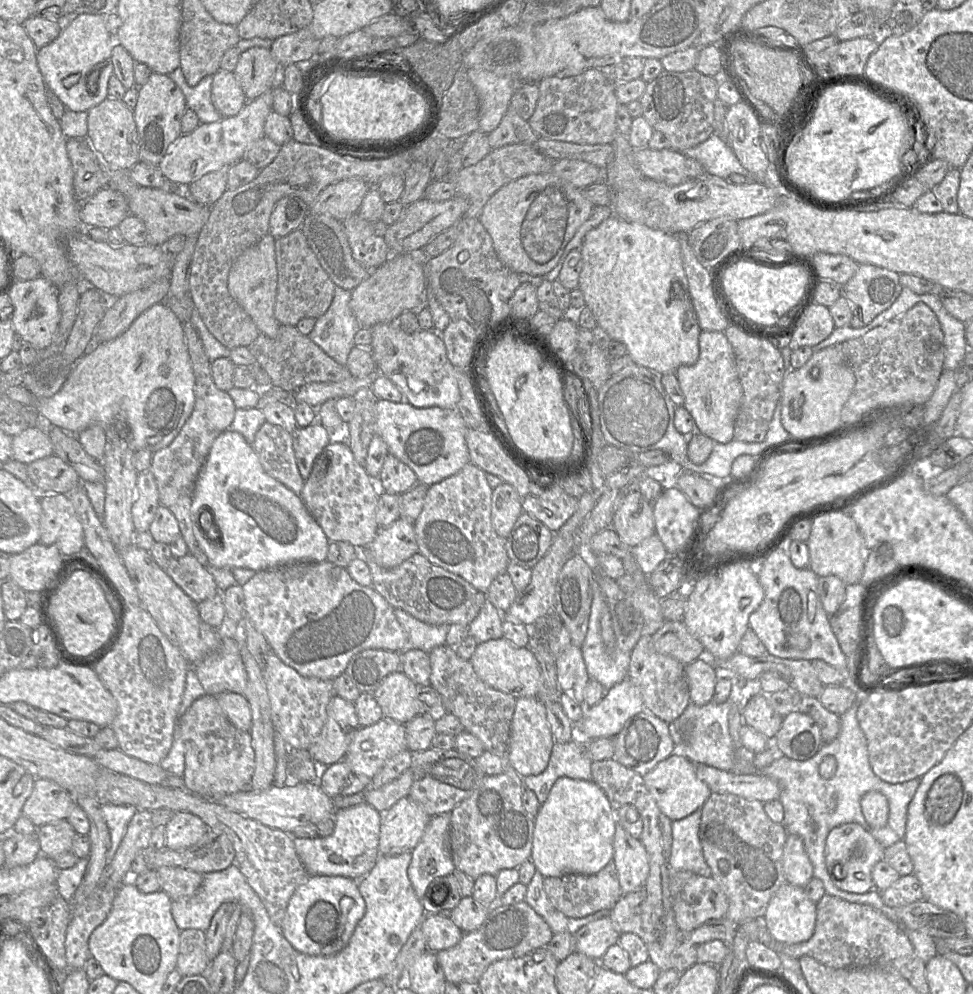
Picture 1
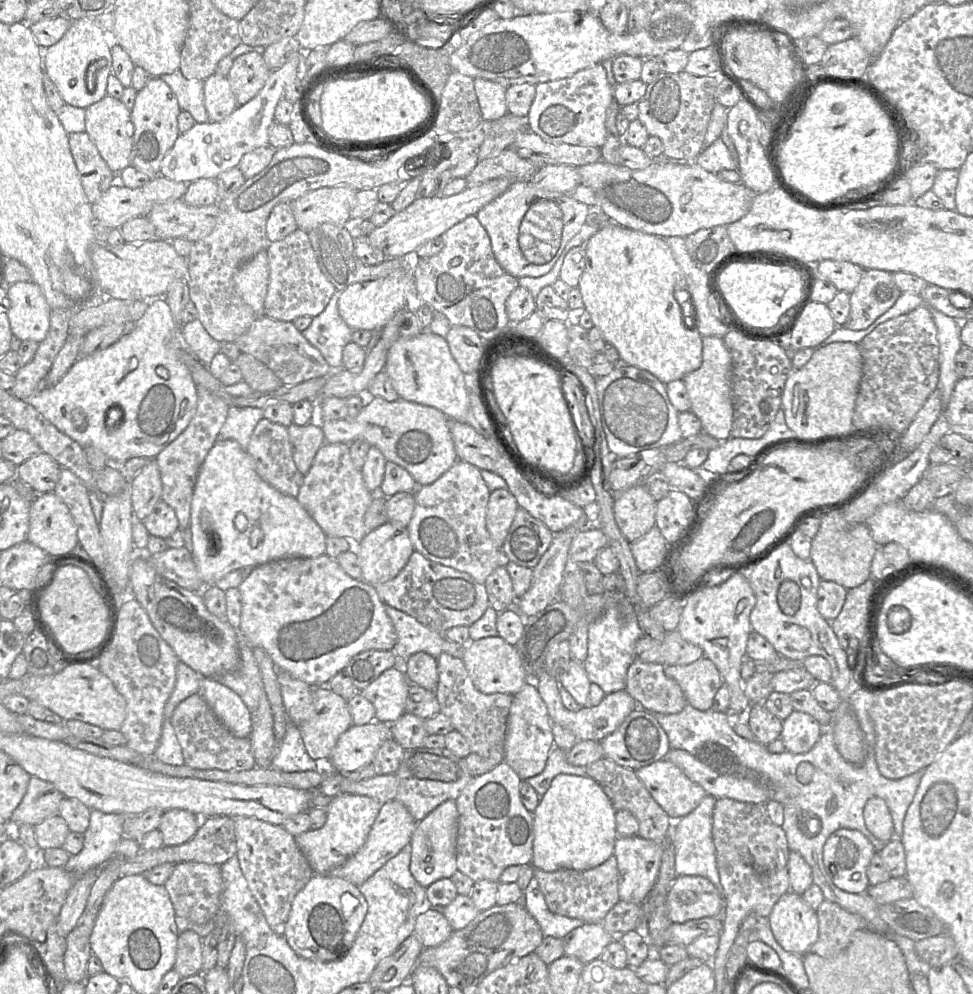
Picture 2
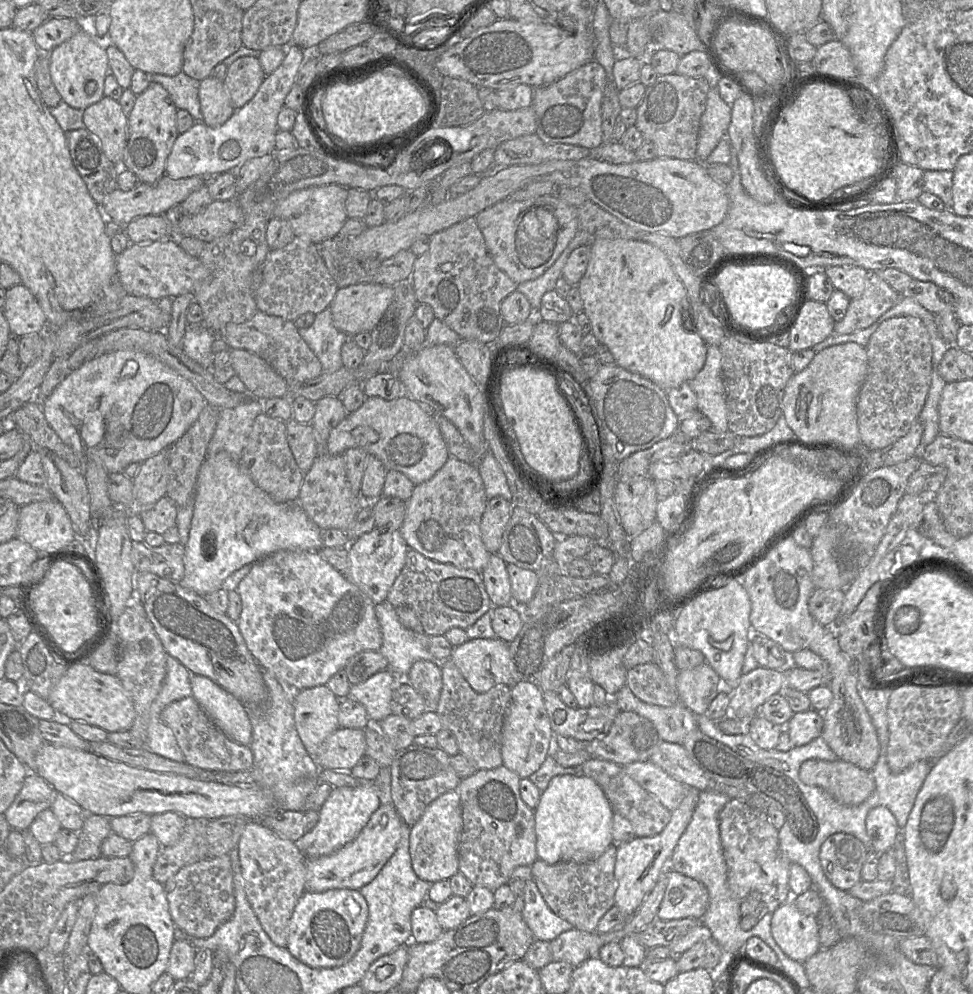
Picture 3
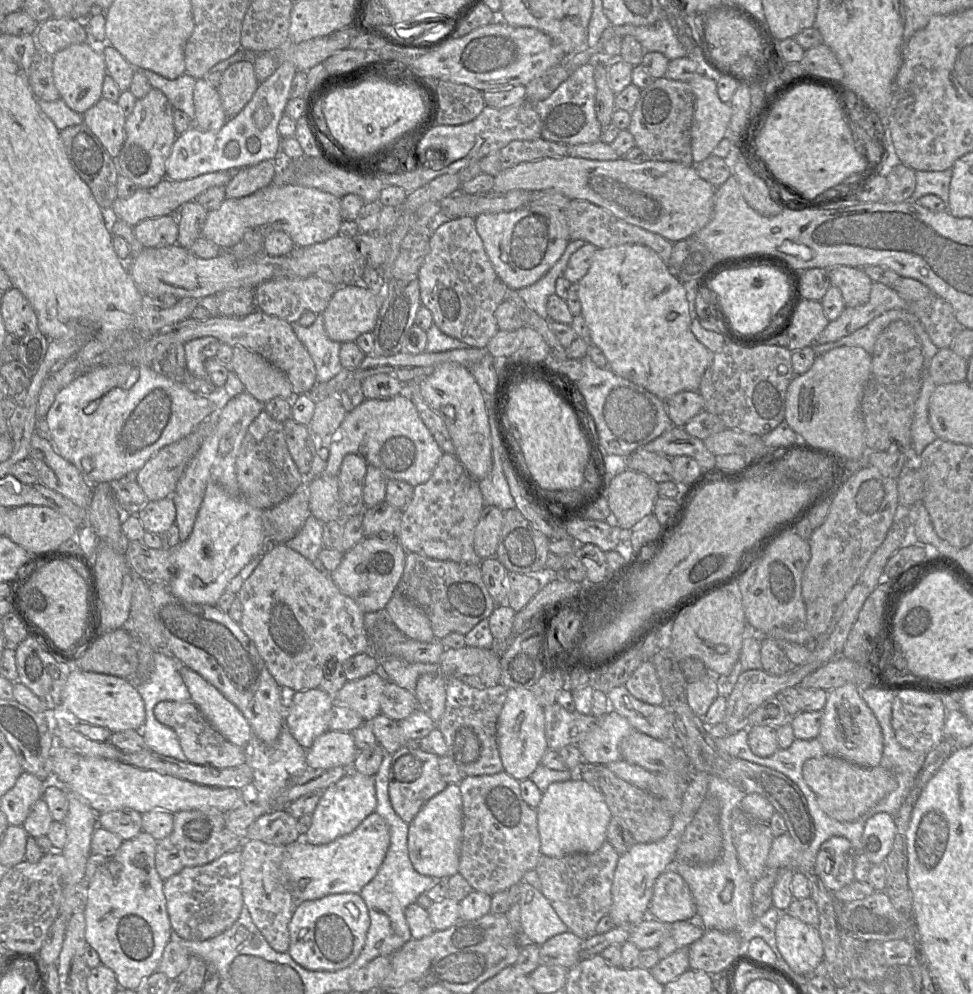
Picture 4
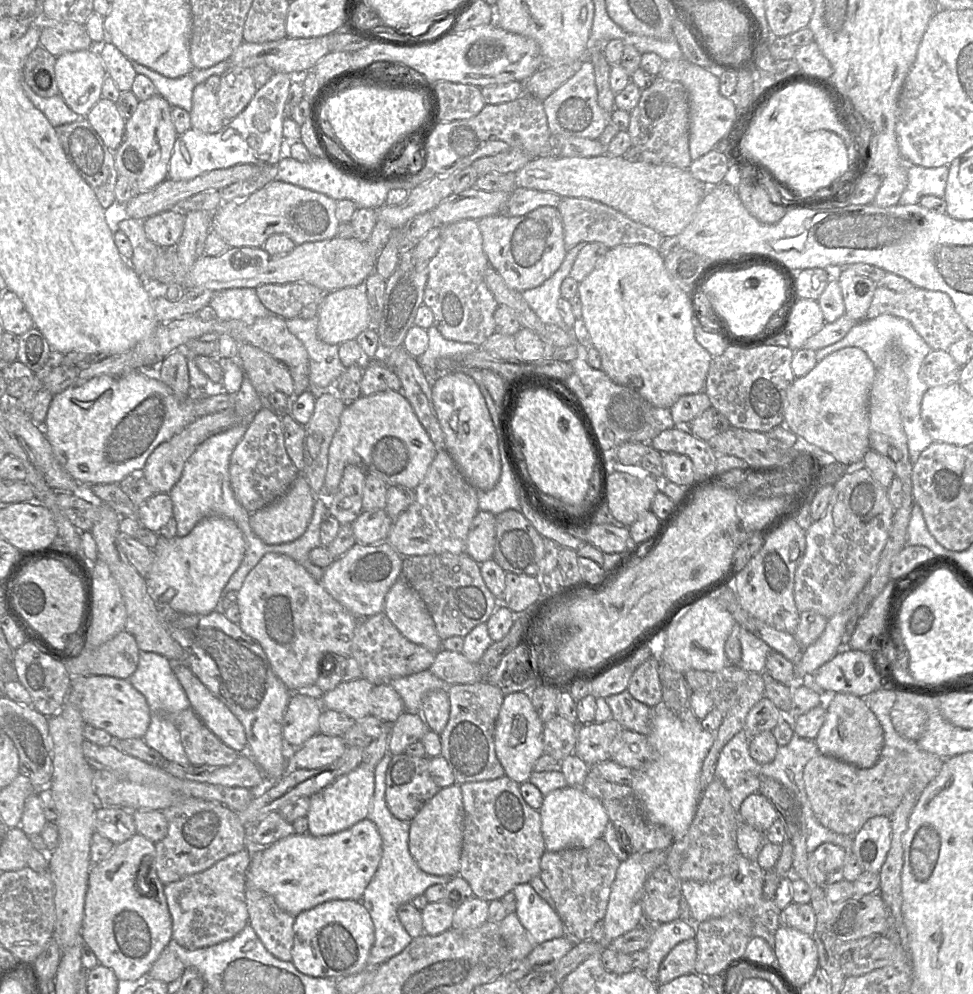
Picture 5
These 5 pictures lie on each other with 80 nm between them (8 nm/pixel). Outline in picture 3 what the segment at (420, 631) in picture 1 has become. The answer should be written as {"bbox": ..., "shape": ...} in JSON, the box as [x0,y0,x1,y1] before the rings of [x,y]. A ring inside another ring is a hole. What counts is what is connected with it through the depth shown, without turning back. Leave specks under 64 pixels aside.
{"bbox":[375,602,435,679],"shape":[[[387,602],[375,605],[375,614],[382,634],[379,652],[388,661],[387,670],[405,679],[416,661],[435,660],[427,648],[429,636],[404,627],[392,605]]]}

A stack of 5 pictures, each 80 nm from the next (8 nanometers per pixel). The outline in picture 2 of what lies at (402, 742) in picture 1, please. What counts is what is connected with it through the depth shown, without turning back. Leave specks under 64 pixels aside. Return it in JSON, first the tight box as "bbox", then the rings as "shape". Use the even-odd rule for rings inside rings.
{"bbox":[328,720,392,774],"shape":[[[374,720],[365,725],[352,725],[338,738],[328,759],[329,766],[340,774],[351,773],[362,766],[371,764],[381,744],[389,739],[392,739],[392,734],[388,723]]]}

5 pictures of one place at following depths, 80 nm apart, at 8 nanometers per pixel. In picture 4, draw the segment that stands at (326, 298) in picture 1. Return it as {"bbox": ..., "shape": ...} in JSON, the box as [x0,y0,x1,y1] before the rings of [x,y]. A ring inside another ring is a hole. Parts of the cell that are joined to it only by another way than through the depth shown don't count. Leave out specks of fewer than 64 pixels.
{"bbox":[255,276,337,323],"shape":[[[316,276],[307,278],[271,279],[255,288],[256,307],[262,312],[281,318],[289,323],[297,322],[306,311],[322,313],[337,287]]]}

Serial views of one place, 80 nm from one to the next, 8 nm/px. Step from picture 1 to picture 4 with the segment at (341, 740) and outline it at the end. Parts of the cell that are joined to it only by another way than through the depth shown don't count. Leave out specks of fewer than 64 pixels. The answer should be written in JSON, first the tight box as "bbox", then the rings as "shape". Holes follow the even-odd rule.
{"bbox":[285,687,334,749],"shape":[[[320,687],[289,695],[285,723],[304,749],[309,749],[314,740],[328,730],[328,717],[334,705],[333,696]]]}

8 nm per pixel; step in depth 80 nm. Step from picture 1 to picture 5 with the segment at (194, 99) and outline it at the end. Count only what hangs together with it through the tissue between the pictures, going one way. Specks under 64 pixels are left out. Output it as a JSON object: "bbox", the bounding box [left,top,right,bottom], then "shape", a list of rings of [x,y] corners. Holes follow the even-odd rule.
{"bbox":[130,60,196,112],"shape":[[[130,60],[137,74],[148,77],[157,89],[157,93],[164,97],[171,106],[178,106],[190,112],[193,105],[193,91],[196,84],[191,74],[178,78],[168,78],[133,60]]]}

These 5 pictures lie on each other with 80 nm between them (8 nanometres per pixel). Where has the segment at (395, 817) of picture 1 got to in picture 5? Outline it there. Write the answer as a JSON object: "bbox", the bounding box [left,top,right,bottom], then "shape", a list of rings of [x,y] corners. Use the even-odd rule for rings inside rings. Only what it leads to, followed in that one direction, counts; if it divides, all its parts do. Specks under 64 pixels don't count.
{"bbox":[246,818,382,917],"shape":[[[365,818],[341,832],[315,837],[294,833],[274,844],[252,852],[246,872],[246,888],[260,889],[271,895],[280,909],[296,917],[299,913],[330,900],[361,901],[374,876],[382,855],[382,838],[376,825]]]}

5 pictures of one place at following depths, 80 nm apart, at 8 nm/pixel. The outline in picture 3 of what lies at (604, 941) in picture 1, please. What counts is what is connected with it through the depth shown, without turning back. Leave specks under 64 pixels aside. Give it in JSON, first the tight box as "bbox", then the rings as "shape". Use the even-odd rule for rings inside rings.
{"bbox":[550,928,603,968],"shape":[[[575,928],[560,934],[550,943],[553,953],[552,962],[567,962],[574,968],[598,956],[603,946],[599,933]]]}

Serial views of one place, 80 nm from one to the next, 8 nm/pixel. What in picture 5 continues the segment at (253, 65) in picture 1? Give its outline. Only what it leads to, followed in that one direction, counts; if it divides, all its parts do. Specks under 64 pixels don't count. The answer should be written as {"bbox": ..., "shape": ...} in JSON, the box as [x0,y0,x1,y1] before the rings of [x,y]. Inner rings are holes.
{"bbox":[216,66,257,121],"shape":[[[230,66],[220,77],[221,83],[216,95],[225,120],[230,121],[249,104],[257,87],[252,68]]]}

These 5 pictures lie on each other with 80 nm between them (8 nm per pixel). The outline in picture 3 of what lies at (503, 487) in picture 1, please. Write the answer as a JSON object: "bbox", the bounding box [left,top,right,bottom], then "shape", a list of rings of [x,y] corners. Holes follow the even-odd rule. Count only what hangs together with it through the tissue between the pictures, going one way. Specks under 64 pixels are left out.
{"bbox":[480,496,513,554],"shape":[[[496,496],[487,501],[480,529],[485,548],[491,554],[497,554],[502,543],[505,527],[512,514],[513,501]]]}

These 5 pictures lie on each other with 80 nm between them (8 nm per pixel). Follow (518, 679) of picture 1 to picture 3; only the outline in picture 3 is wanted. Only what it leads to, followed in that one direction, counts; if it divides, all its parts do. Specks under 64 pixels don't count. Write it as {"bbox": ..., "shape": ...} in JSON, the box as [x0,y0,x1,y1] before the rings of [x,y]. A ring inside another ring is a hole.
{"bbox":[450,638,514,693],"shape":[[[500,638],[470,639],[453,650],[450,660],[472,688],[484,693],[505,684],[514,686],[508,643]]]}

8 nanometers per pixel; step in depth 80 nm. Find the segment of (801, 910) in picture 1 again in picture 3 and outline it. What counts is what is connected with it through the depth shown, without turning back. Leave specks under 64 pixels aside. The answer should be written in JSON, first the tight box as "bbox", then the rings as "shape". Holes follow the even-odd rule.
{"bbox":[771,899,821,963],"shape":[[[792,899],[773,912],[771,932],[781,950],[795,961],[804,963],[821,949],[817,917],[802,913]]]}

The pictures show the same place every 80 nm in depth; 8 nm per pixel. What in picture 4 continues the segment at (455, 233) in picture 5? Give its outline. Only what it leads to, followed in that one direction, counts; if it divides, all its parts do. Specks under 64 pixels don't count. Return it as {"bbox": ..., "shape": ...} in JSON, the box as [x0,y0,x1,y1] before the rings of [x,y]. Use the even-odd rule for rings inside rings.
{"bbox":[417,216,508,348],"shape":[[[464,216],[439,220],[434,225],[429,237],[430,251],[417,278],[421,304],[431,311],[434,324],[444,334],[469,347],[486,348],[499,330],[495,311],[506,299],[508,287],[499,278],[486,254],[475,218]]]}

